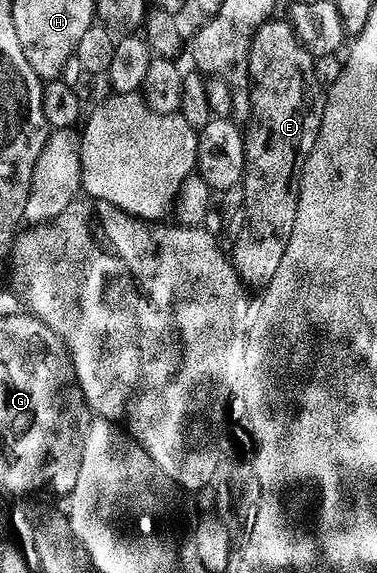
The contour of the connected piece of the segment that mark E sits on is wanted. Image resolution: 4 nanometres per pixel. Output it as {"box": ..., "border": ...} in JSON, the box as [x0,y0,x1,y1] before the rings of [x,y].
{"box":[228,19,325,287],"border":[[[271,19],[265,21],[263,25],[256,31],[256,35],[252,39],[252,47],[250,48],[250,98],[252,99],[252,111],[250,119],[244,129],[246,138],[246,170],[242,176],[241,187],[244,191],[244,203],[241,212],[246,213],[246,222],[242,225],[242,230],[238,233],[238,238],[234,241],[234,246],[228,249],[228,256],[234,263],[234,270],[242,276],[247,286],[265,287],[272,279],[272,275],[276,275],[276,270],[280,264],[280,259],[284,256],[284,247],[288,247],[288,239],[292,239],[292,227],[296,224],[296,207],[300,199],[300,179],[302,178],[302,168],[308,159],[308,155],[312,151],[312,147],[316,143],[316,135],[320,131],[320,123],[322,122],[322,112],[324,111],[325,96],[320,95],[318,80],[316,79],[316,71],[314,70],[314,57],[302,45],[301,39],[294,33],[294,29],[289,20]]]}

